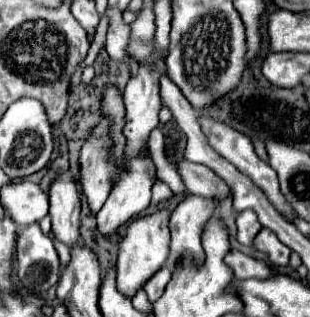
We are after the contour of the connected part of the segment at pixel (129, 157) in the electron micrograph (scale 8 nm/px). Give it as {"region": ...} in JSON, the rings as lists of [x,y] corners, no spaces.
{"region":[[[162,60],[156,64],[156,68],[140,66],[138,76],[132,76],[124,90],[124,108],[126,108],[126,116],[124,116],[126,124],[122,128],[122,132],[126,136],[126,146],[124,146],[124,156],[122,156],[124,174],[120,176],[120,180],[112,188],[106,204],[98,212],[98,230],[102,234],[116,232],[118,226],[140,216],[142,210],[146,210],[150,204],[152,186],[156,182],[156,166],[150,158],[146,144],[148,144],[150,132],[158,126],[158,112],[162,108],[162,100],[160,100],[160,92],[158,92],[158,78],[160,78],[162,70],[166,70],[166,64]]]}

